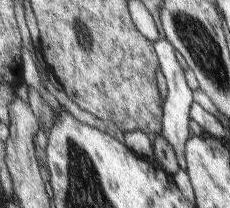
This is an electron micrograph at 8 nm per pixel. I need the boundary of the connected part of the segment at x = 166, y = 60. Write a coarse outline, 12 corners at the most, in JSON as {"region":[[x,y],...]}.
{"region":[[166,38],[154,41],[166,81],[162,137],[186,171],[192,93]]}

